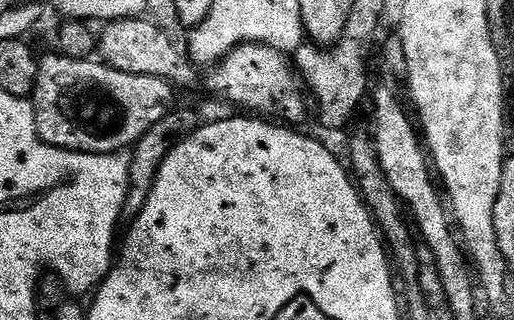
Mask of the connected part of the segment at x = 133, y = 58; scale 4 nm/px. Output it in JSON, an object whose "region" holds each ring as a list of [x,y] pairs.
{"region":[[[126,18],[111,21],[105,25],[106,30],[100,34],[100,54],[101,57],[115,70],[128,72],[132,75],[152,75],[157,78],[164,78],[171,85],[180,87],[190,86],[197,82],[199,83],[200,74],[195,68],[197,66],[183,51],[174,44],[174,39],[169,33],[164,32],[160,28],[156,28],[153,24],[149,24],[143,18]]]}

